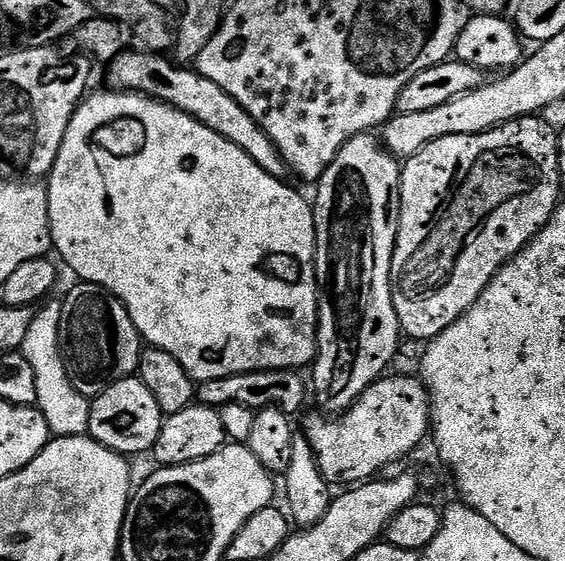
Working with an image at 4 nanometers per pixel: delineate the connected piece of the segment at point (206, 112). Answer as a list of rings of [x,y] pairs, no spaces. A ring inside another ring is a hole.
[[[129,48],[115,60],[107,63],[107,85],[121,92],[144,94],[148,98],[165,102],[194,116],[194,120],[206,124],[210,132],[218,132],[218,136],[226,136],[230,144],[238,144],[238,148],[242,148],[246,156],[255,160],[258,168],[270,172],[270,176],[281,180],[289,177],[290,171],[286,160],[278,152],[274,140],[266,136],[266,132],[256,123],[254,116],[250,116],[250,112],[246,112],[246,108],[242,108],[242,104],[238,104],[238,100],[234,100],[230,92],[218,88],[214,80],[206,80],[206,76],[202,76],[195,68],[177,64],[172,60],[167,62],[166,59],[164,54],[153,54],[143,48]]]

